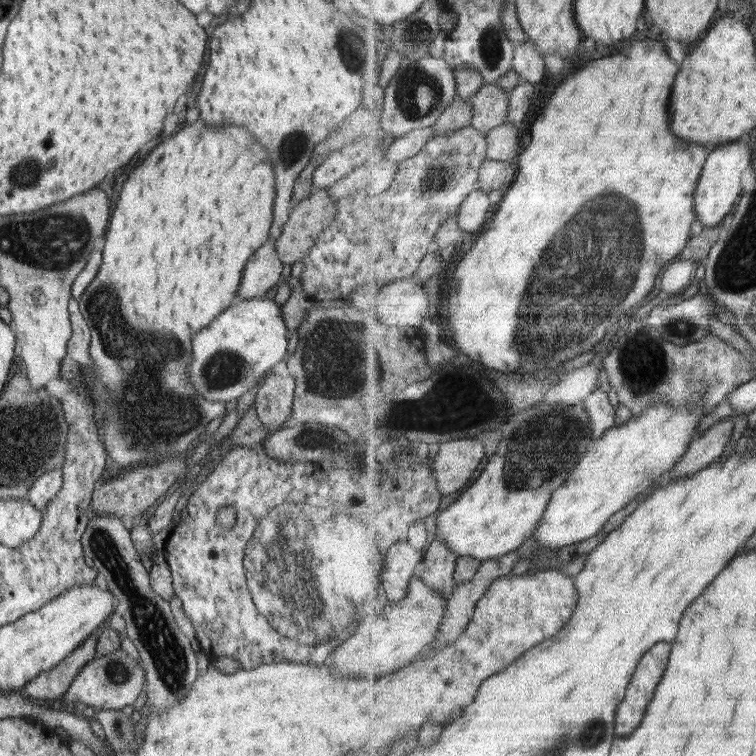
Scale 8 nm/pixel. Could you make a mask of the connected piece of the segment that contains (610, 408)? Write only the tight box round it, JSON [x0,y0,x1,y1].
[584,389,618,438]

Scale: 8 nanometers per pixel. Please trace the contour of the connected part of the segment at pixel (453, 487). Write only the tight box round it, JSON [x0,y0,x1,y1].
[435,438,486,495]

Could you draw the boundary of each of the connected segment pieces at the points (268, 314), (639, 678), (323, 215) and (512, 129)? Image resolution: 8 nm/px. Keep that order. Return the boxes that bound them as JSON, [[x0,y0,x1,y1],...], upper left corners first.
[[188,296,288,403],[617,641,674,735],[274,188,335,264],[487,121,526,164]]

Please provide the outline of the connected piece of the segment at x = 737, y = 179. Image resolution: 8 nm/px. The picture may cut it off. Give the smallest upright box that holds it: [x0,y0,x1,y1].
[695,138,754,227]

